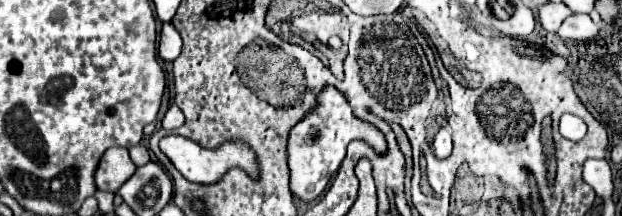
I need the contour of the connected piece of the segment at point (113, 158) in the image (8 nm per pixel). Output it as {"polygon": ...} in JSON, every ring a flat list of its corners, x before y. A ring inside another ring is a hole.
{"polygon":[[110,148,100,158,96,170,96,186,104,192,116,192,132,174,136,172,134,162,128,156,126,148]]}

